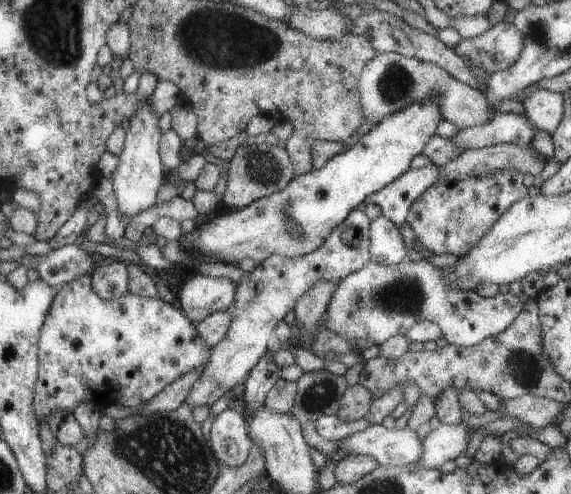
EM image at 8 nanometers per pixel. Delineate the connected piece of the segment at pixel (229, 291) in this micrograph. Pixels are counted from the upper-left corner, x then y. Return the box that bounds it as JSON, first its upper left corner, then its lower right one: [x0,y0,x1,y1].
[174,272,237,324]

